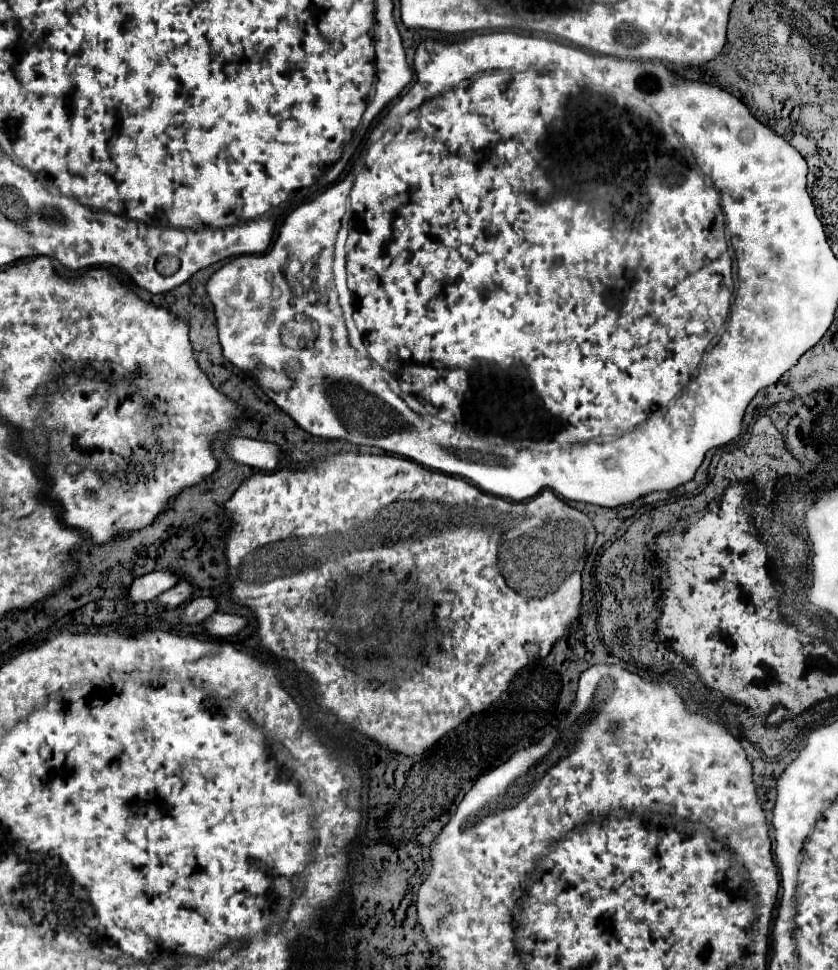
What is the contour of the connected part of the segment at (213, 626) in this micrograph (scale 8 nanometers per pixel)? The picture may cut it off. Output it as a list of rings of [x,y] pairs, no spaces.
[[[212,613],[212,617],[202,621],[206,631],[214,637],[228,637],[232,633],[238,633],[242,627],[246,627],[246,619],[238,615],[226,615],[226,613]]]

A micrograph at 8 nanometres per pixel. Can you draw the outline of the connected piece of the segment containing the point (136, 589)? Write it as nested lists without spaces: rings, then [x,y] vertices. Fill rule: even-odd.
[[[152,571],[148,575],[142,575],[138,579],[132,581],[128,593],[126,593],[126,601],[130,603],[142,603],[142,601],[154,601],[160,593],[164,593],[168,587],[172,587],[176,583],[176,575],[166,573],[166,571]]]

